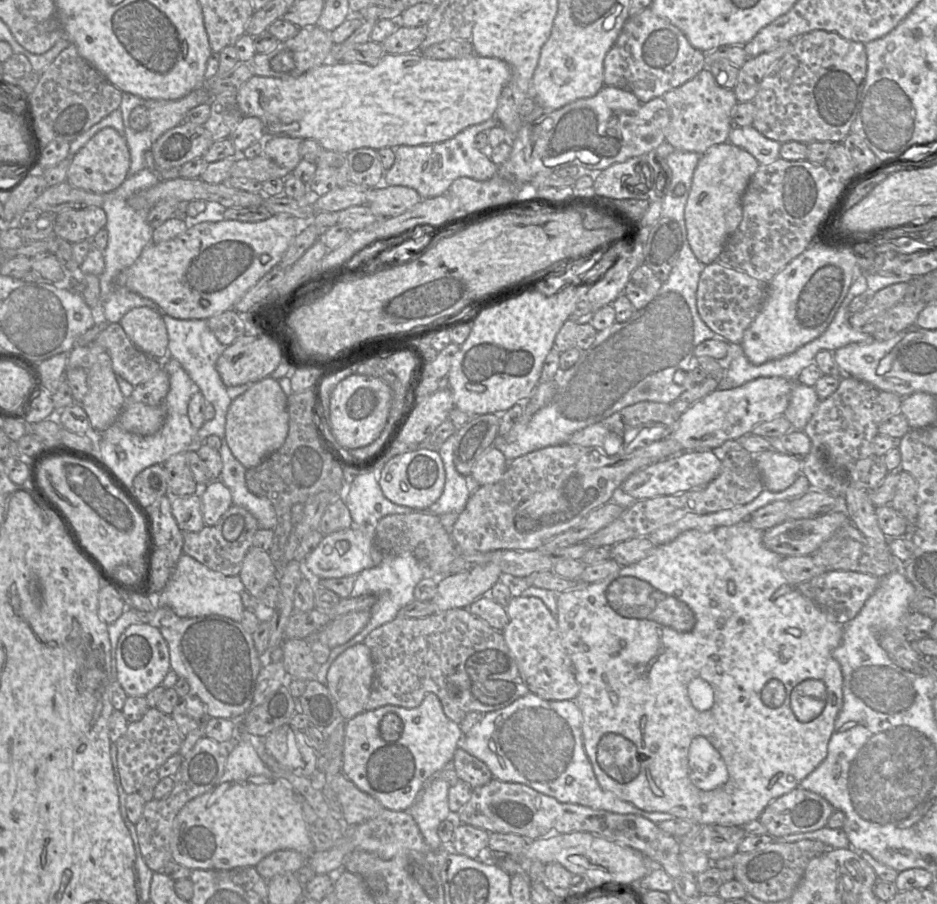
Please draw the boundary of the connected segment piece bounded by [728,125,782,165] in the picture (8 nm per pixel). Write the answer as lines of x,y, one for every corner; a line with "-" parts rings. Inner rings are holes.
752,125
732,127
728,142
746,150
760,165
770,164
780,158
780,142
763,136

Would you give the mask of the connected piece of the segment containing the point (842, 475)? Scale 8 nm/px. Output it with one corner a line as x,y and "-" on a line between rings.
843,375
841,378
839,387
837,390
832,393
828,398
821,400
819,405
817,406
817,409
815,410
814,414
812,415
811,419
803,429
803,432
810,438
811,440
811,449
809,454
801,460
802,462
802,474
808,479
811,488
815,490
819,490
828,494
831,494
836,497
843,497
842,501
844,500
844,495
850,487
868,487
868,478
870,474
870,469
874,460
874,453
872,451
872,440
879,434
878,433
878,427
879,425
888,420
890,417
894,416
895,414
898,414
900,412
901,402
903,397
900,395
893,393
893,392
887,392
882,391
880,389
875,388
874,386
865,383
857,378

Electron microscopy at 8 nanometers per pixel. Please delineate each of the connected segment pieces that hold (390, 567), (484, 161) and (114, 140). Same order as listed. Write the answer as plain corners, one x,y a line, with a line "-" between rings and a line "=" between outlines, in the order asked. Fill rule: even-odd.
413,553
385,554
383,561
376,567
364,569
355,579
351,597
371,594
376,597
376,602
370,609
371,617
368,624
348,642
331,649
329,658
320,669
315,679
323,685
327,683
327,673
334,660
346,649
363,642
365,638
376,628
393,621
401,608
415,600
414,590
416,585
429,574
429,567
423,567
414,557
=
494,117
469,126
453,138
444,142
417,145
386,147
392,148
395,152
393,165
385,171
383,184
388,186
406,186
416,190
422,199
445,194
452,182
459,177
468,177
477,181
490,179
497,171
497,165
490,160
486,152
482,152
474,147
474,139
477,134
499,125
=
112,127
98,131
74,156
71,156
66,181
72,186
106,194
116,190
128,177
130,153
124,136

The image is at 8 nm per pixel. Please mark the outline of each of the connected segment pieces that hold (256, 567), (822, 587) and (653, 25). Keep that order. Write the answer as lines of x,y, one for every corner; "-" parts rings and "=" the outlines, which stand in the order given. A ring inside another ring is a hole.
251,547
246,553
238,574
245,590
260,600
260,595
276,576
276,567
269,552
=
834,570
796,585
796,588
811,599
822,611
841,624
851,621
862,609
868,598
875,592
880,578
871,574
=
650,6
629,17
604,59
604,85
626,90
641,102
681,86
705,68
705,53
695,49
680,29
655,15

